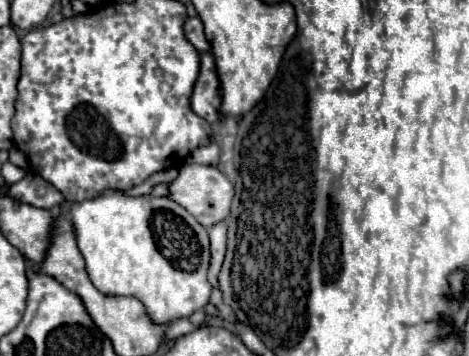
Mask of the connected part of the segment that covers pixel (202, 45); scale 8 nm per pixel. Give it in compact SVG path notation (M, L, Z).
M186 18L184 22L184 34L186 34L186 40L200 52L208 52L210 50L210 44L204 36L204 26L202 26L202 20L200 18Z

